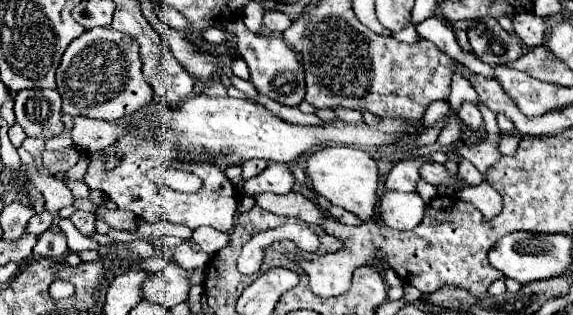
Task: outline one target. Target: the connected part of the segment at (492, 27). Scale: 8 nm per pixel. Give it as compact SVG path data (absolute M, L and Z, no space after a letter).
M494 17L472 19L468 25L468 41L474 55L488 65L502 65L522 55L516 35L508 35Z

